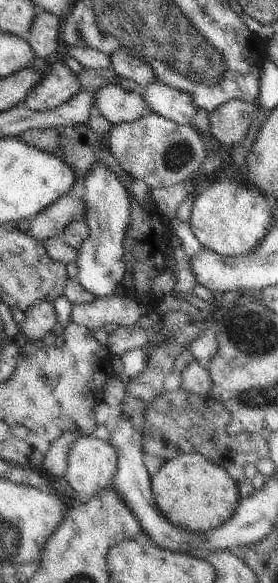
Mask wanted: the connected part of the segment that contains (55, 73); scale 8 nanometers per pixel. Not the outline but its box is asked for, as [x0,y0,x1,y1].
[25,59,81,111]

